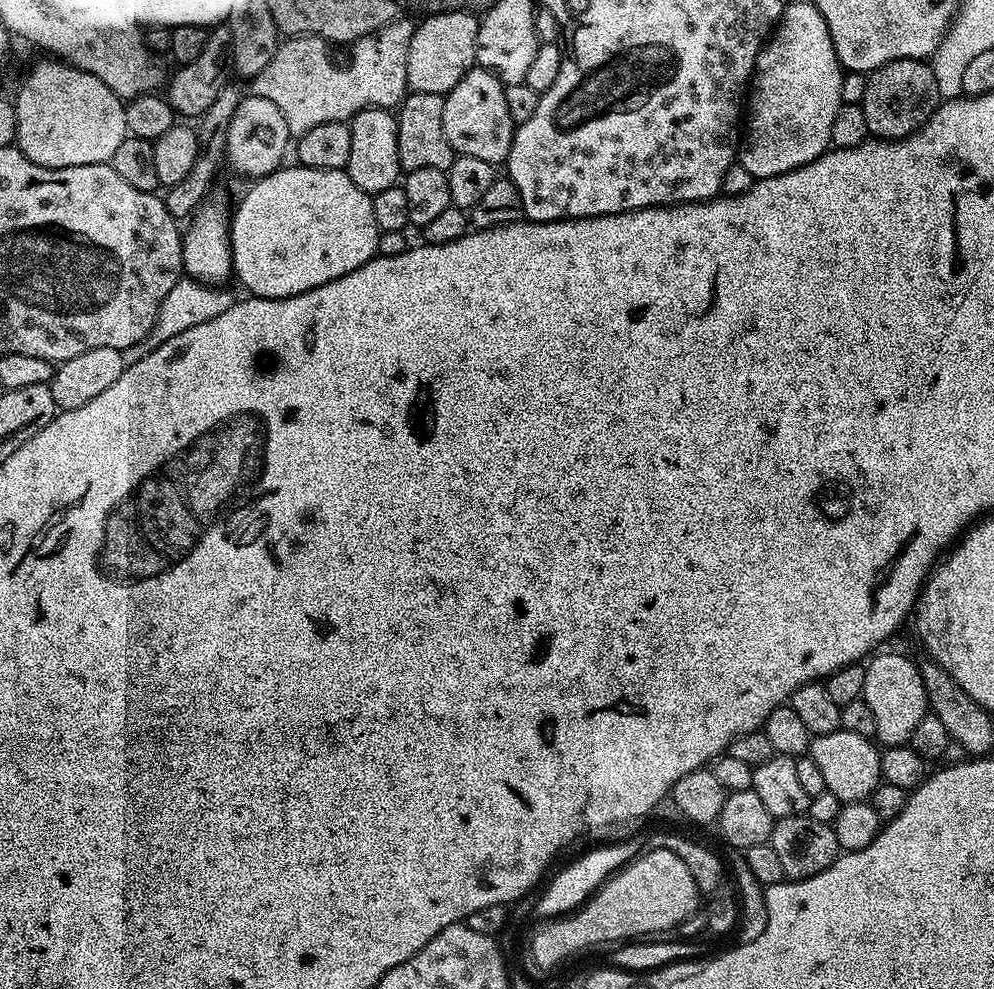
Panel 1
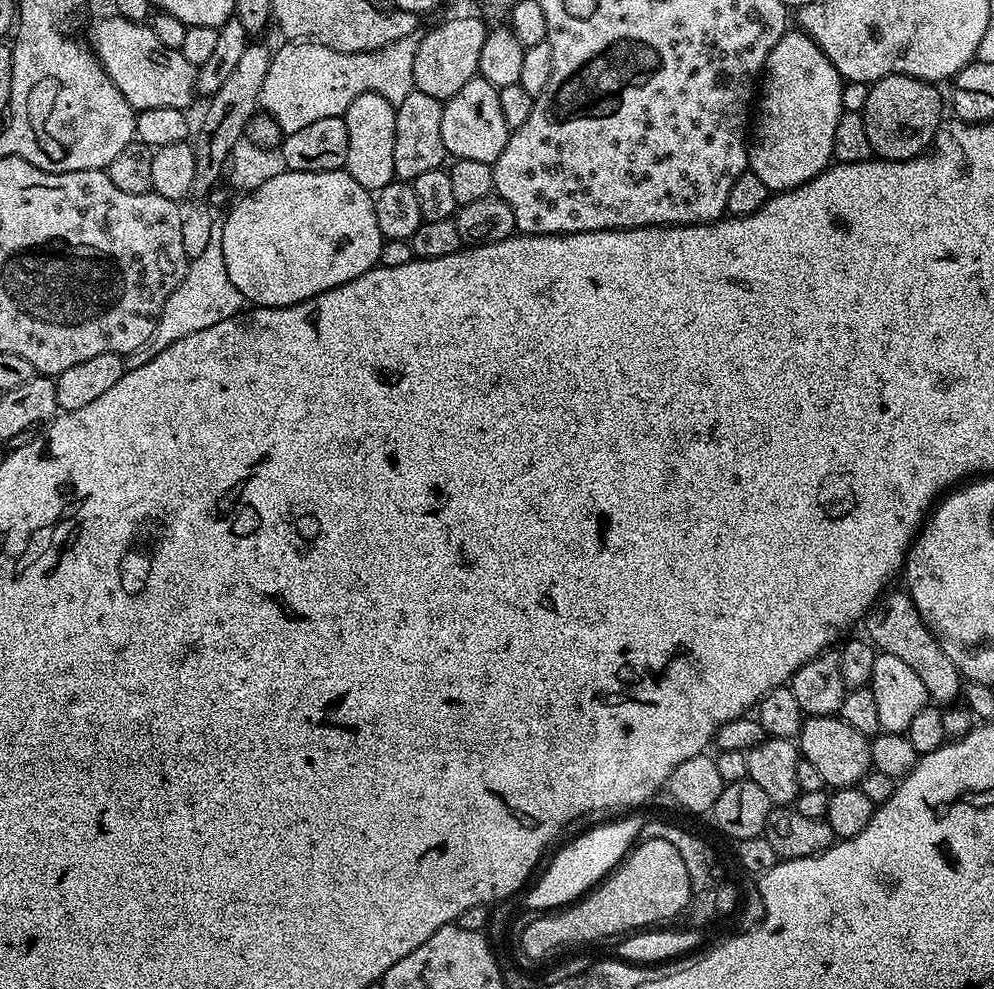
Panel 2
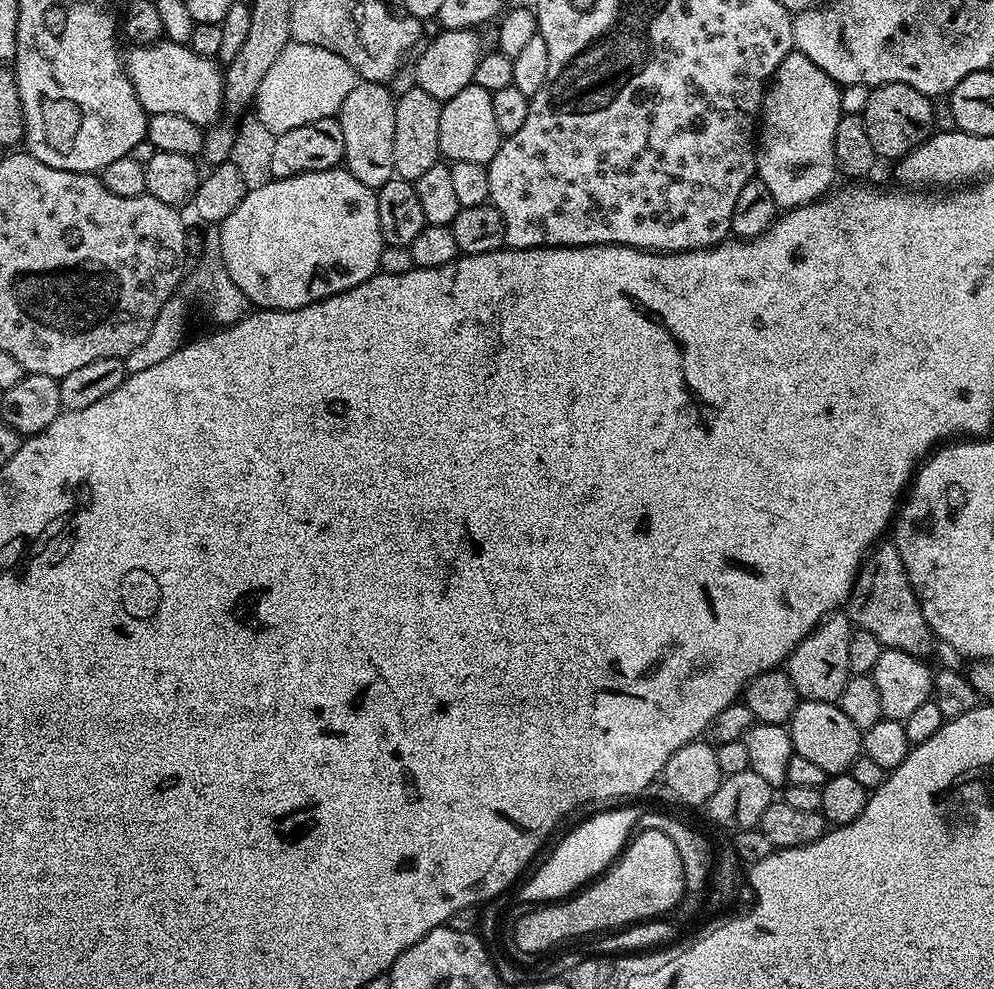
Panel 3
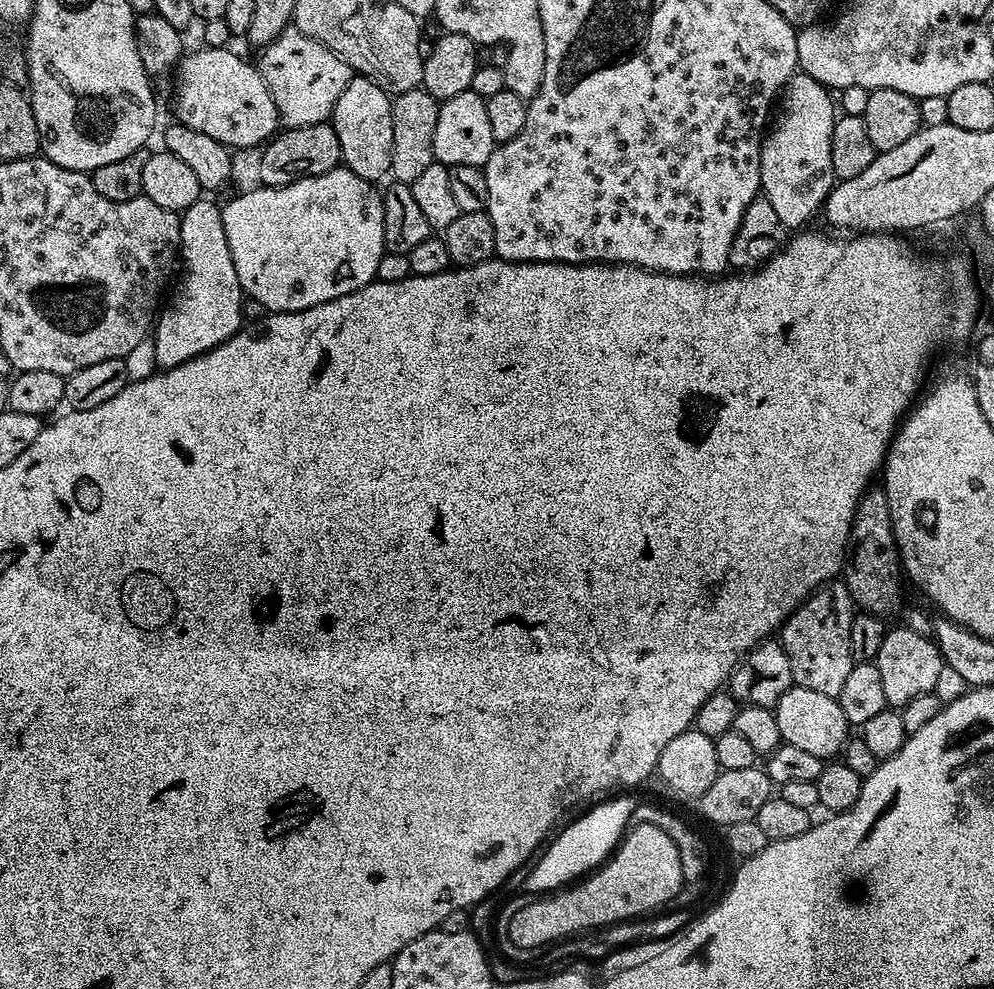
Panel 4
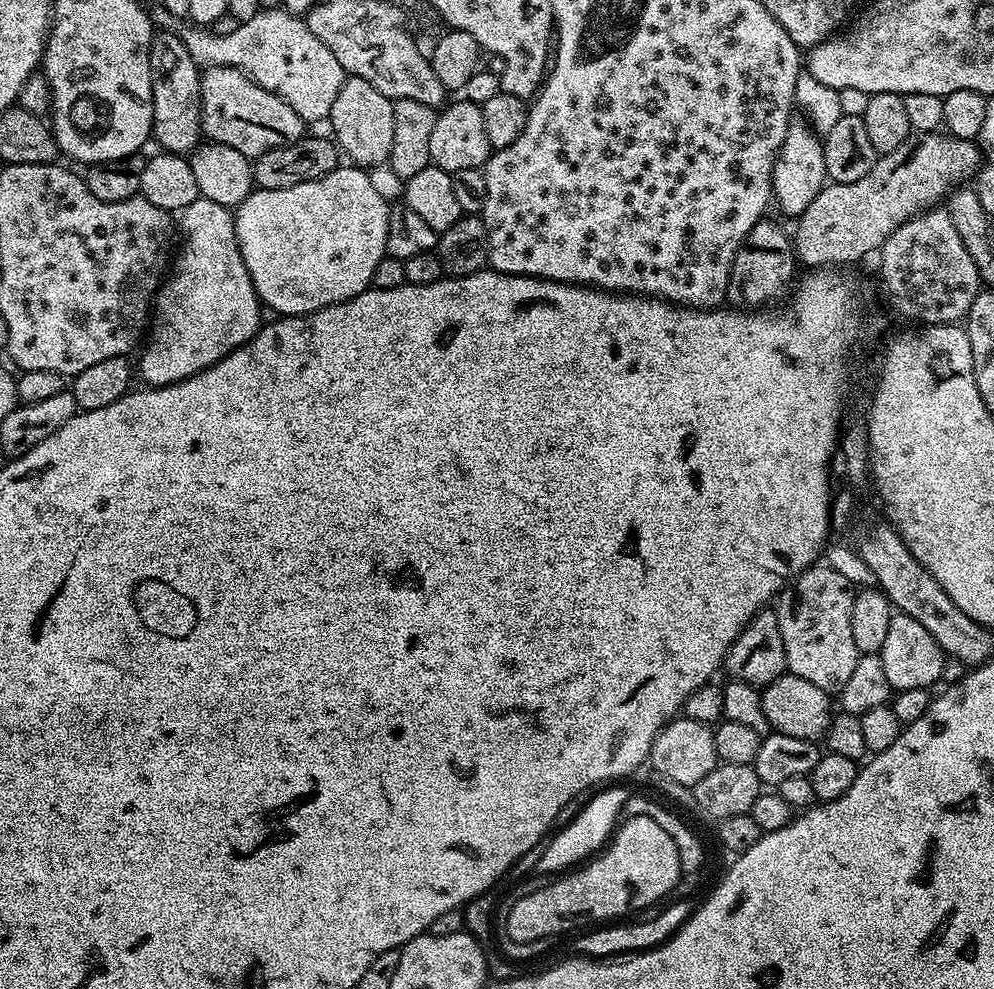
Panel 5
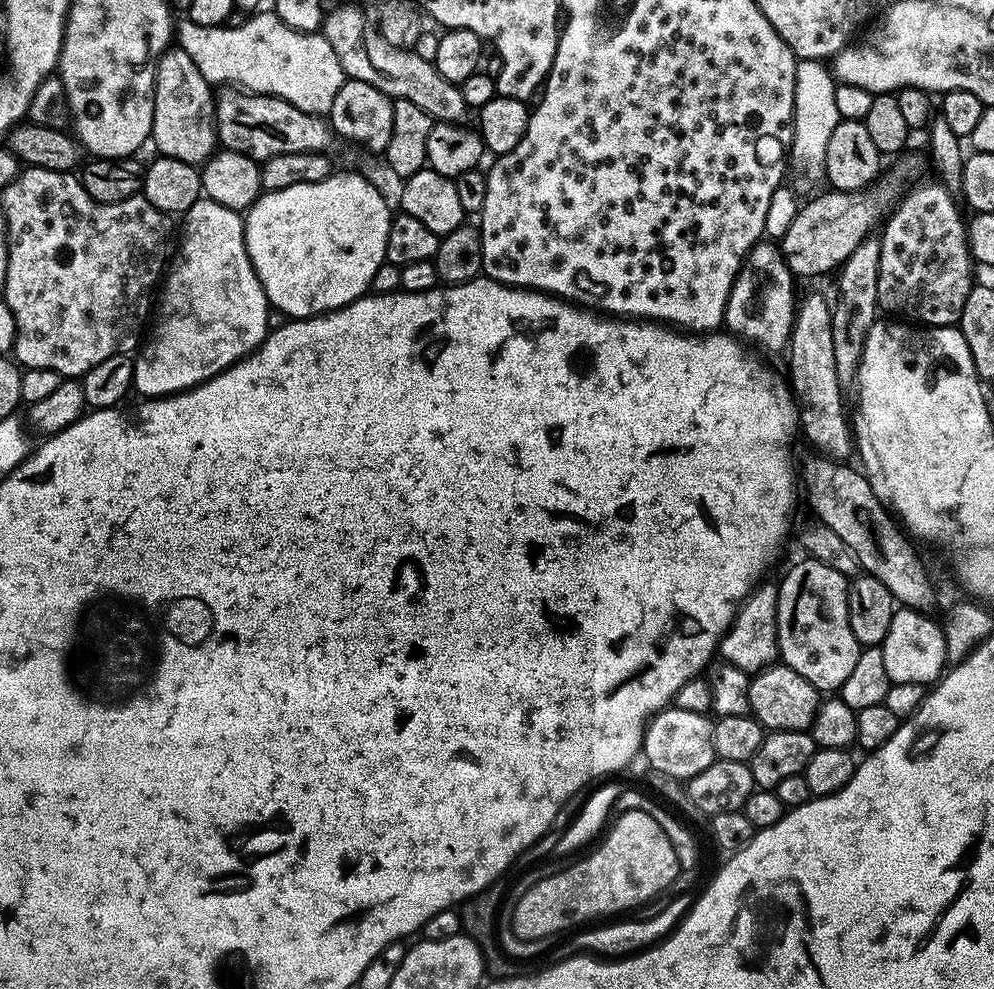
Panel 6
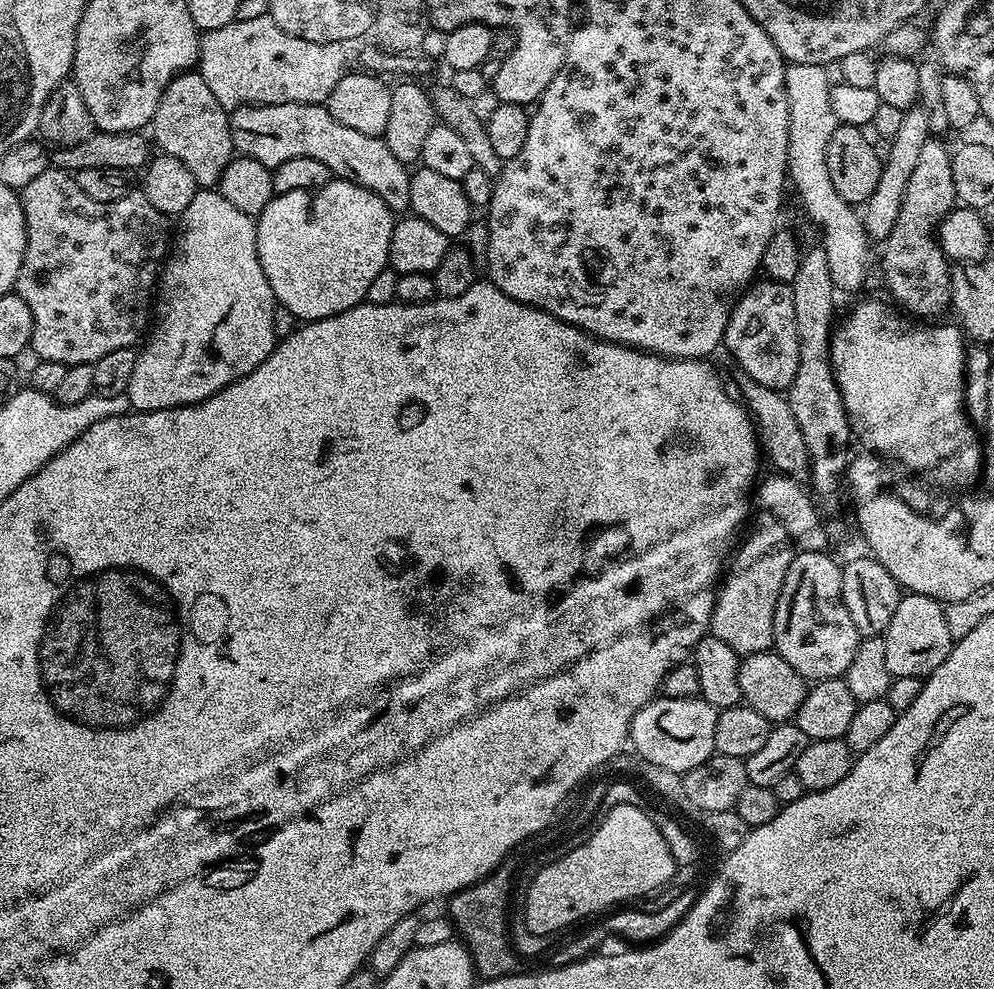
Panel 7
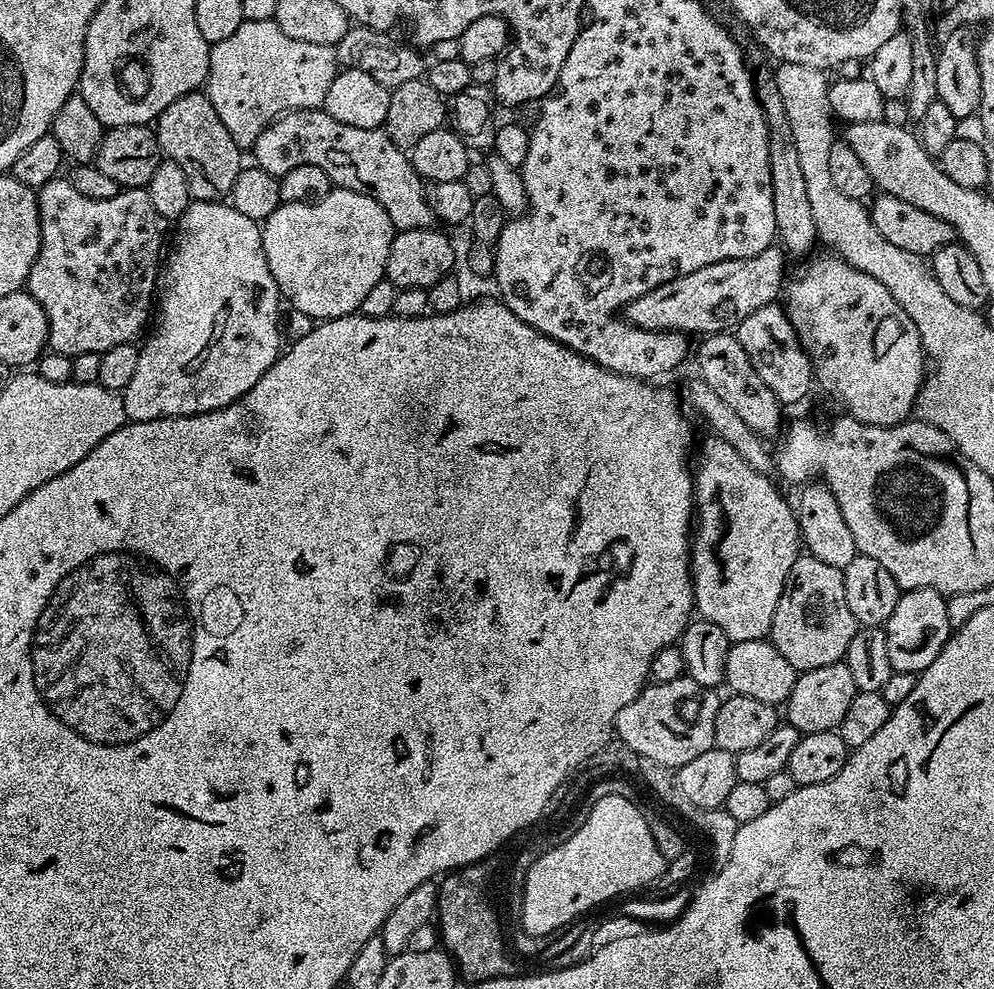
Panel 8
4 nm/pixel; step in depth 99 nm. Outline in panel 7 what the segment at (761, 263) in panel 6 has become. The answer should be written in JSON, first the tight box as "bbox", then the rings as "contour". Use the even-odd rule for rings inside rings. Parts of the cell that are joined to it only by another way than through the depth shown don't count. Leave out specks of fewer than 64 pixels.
{"bbox":[723,278,800,390],"contour":[[[760,278],[751,286],[745,287],[739,296],[740,301],[731,305],[728,314],[723,347],[728,348],[729,354],[740,363],[739,371],[743,375],[767,388],[787,390],[794,382],[794,374],[798,372],[800,361],[798,358],[798,326],[794,322],[794,298],[791,287],[779,284],[777,280]]]}

